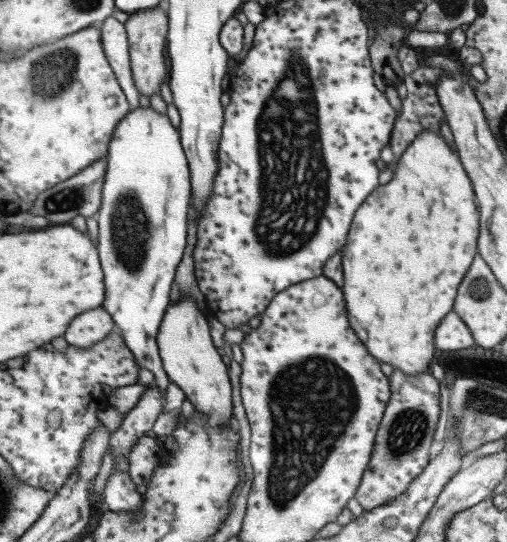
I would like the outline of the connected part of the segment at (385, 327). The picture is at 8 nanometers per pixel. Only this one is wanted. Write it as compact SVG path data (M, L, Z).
M422 129L408 145L403 153L395 162L393 168L392 179L384 186L379 185L378 190L373 190L368 198L362 202L362 206L358 206L358 210L354 211L354 218L348 230L348 238L346 244L342 246L342 272L344 272L344 286L342 286L342 294L344 294L344 302L346 302L346 314L348 314L348 323L352 326L352 330L358 334L358 338L362 340L362 344L366 350L380 363L386 362L393 369L398 369L407 375L417 375L418 373L428 373L430 360L434 354L435 346L432 346L432 334L436 324L442 321L442 318L452 310L452 302L454 302L454 294L457 293L458 282L462 280L465 272L468 270L473 256L477 254L477 236L479 233L479 210L475 202L473 188L466 176L466 171L462 168L456 149L452 149L446 145L444 138L440 133Z

